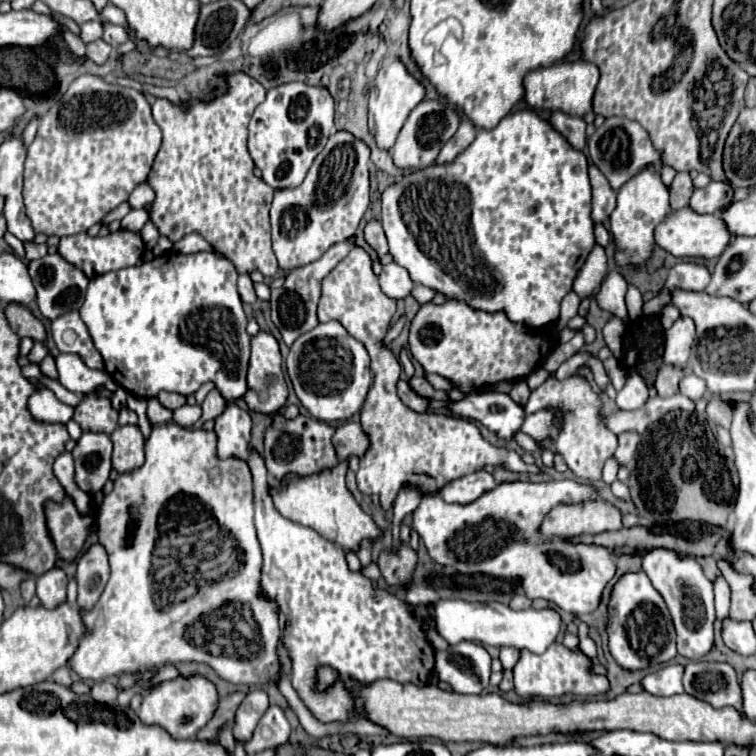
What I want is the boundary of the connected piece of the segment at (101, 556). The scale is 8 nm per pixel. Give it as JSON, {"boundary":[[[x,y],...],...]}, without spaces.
{"boundary":[[[97,542],[93,544],[79,560],[77,560],[77,576],[79,584],[79,596],[77,596],[77,606],[79,610],[91,610],[107,580],[109,580],[109,562],[107,562],[107,552],[105,548]]]}

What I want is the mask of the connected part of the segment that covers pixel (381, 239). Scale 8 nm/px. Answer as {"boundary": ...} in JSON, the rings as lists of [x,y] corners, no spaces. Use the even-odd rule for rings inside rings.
{"boundary":[[[369,220],[363,234],[365,234],[365,242],[377,252],[379,258],[383,258],[387,254],[387,238],[385,238],[381,222],[379,220]]]}

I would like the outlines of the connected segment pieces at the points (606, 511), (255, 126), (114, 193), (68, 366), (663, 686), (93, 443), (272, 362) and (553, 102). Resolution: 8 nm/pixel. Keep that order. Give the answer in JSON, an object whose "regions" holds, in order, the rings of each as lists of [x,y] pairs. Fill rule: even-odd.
{"regions":[[[[585,500],[575,504],[557,504],[543,520],[545,536],[571,538],[581,534],[599,534],[623,528],[621,510],[609,500]]],[[[289,82],[275,86],[267,92],[267,100],[259,104],[249,124],[249,154],[255,166],[261,170],[263,180],[273,188],[299,186],[311,168],[315,156],[325,148],[333,128],[333,98],[323,86],[309,86],[303,82]]],[[[79,76],[41,118],[37,136],[27,148],[23,202],[33,230],[59,238],[89,230],[95,222],[101,222],[107,212],[125,202],[137,184],[147,180],[159,148],[161,128],[153,120],[151,106],[143,92],[107,84],[99,76]]],[[[59,354],[55,358],[59,370],[59,382],[77,394],[91,394],[99,384],[105,384],[109,378],[103,370],[91,370],[75,354]]],[[[669,664],[653,674],[647,674],[641,680],[641,688],[653,696],[675,696],[675,694],[683,694],[681,678],[683,678],[683,666]]],[[[83,432],[83,436],[77,440],[77,446],[73,448],[75,484],[83,492],[95,496],[109,480],[111,454],[113,442],[107,434]]],[[[259,332],[251,338],[251,360],[247,370],[247,392],[243,396],[245,404],[251,412],[259,412],[265,416],[273,416],[281,406],[287,402],[287,384],[283,380],[281,372],[281,354],[279,354],[279,342],[269,332]]],[[[577,60],[577,62],[557,62],[547,68],[533,70],[525,76],[523,86],[525,86],[525,102],[533,110],[561,110],[571,116],[585,116],[591,110],[591,100],[595,86],[599,82],[599,70],[595,64]]]]}

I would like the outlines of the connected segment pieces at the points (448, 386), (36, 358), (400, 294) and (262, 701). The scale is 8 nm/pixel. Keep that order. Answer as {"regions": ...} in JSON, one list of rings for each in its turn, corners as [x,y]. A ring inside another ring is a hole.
{"regions":[[[[429,374],[429,380],[431,380],[431,384],[433,384],[435,390],[445,390],[445,392],[457,390],[457,386],[451,380],[447,380],[447,378],[439,376],[439,374]]],[[[35,342],[33,350],[29,352],[29,360],[31,360],[33,364],[39,364],[45,356],[49,356],[49,348],[47,348],[47,344],[45,344],[45,342]]],[[[389,262],[383,266],[381,274],[379,274],[379,286],[381,290],[389,296],[389,298],[407,298],[411,288],[413,288],[413,280],[409,278],[409,272],[395,264],[395,262]]],[[[257,688],[257,690],[249,692],[235,714],[235,722],[233,722],[235,738],[239,738],[241,742],[249,740],[267,708],[269,708],[269,696],[265,690]]]]}

